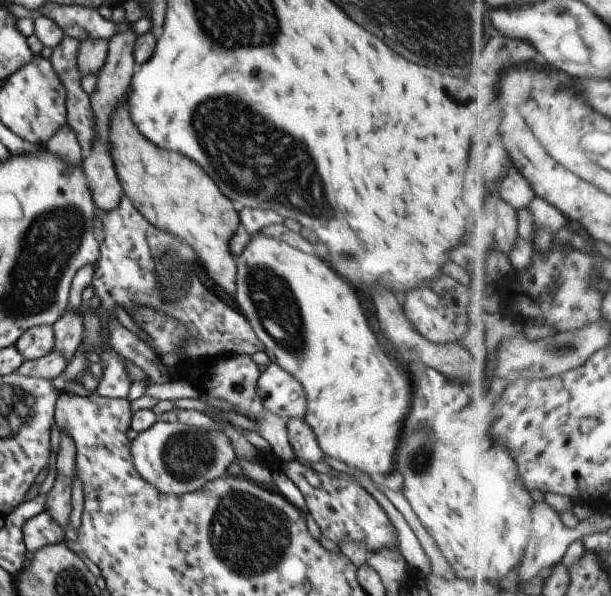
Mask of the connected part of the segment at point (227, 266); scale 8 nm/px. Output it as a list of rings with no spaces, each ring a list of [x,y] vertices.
[[[124,105],[122,109],[118,109],[116,117],[114,117],[114,127],[112,127],[112,119],[110,119],[110,155],[116,167],[116,175],[120,180],[120,185],[126,196],[132,201],[132,205],[142,213],[152,223],[154,227],[180,237],[182,241],[186,241],[198,255],[200,266],[206,269],[210,279],[217,283],[228,295],[234,297],[237,289],[237,267],[236,256],[232,255],[228,242],[232,236],[239,233],[242,229],[241,221],[238,215],[238,207],[234,202],[225,196],[212,178],[198,165],[196,161],[188,159],[182,153],[176,151],[168,151],[168,149],[160,149],[156,147],[152,141],[148,141],[134,125],[130,115],[128,115],[128,107]]]

